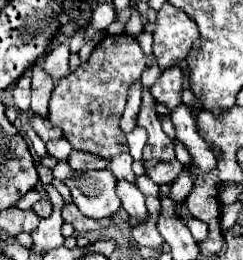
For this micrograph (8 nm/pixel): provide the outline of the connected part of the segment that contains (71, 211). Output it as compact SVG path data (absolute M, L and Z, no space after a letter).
M65 204L63 206L63 220L69 222L75 230L79 232L89 232L89 230L101 230L101 228L109 228L113 224L111 218L101 218L101 220L93 220L93 218L87 218L79 212L79 208L75 204Z

